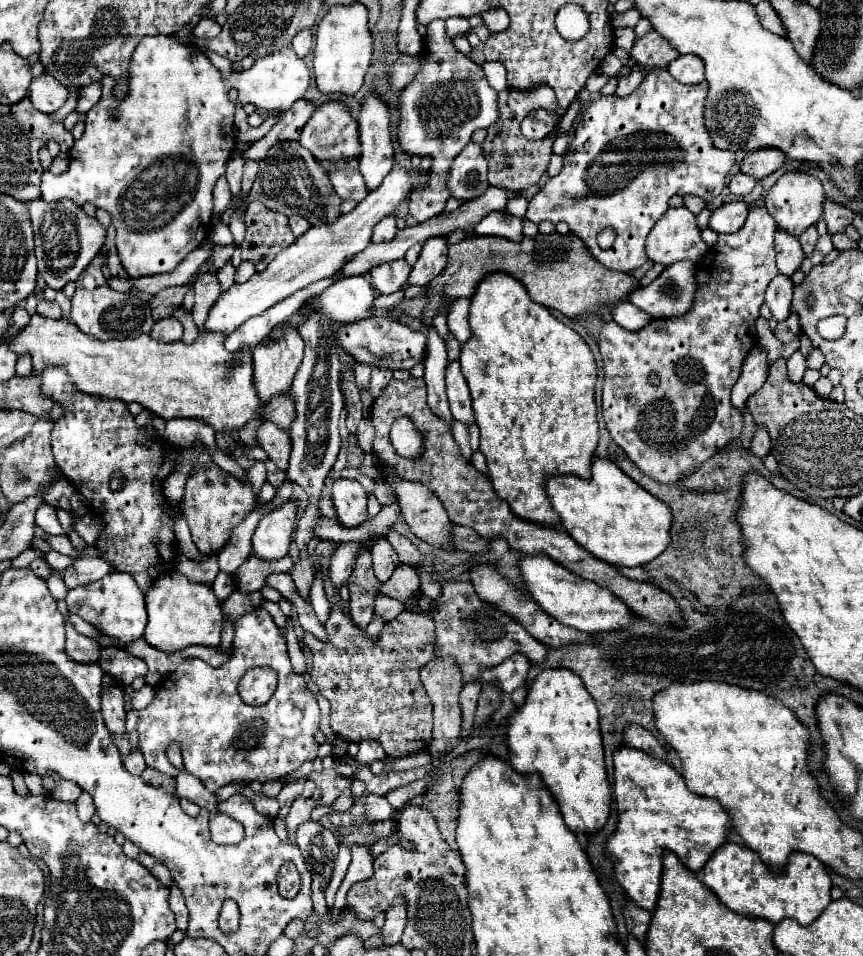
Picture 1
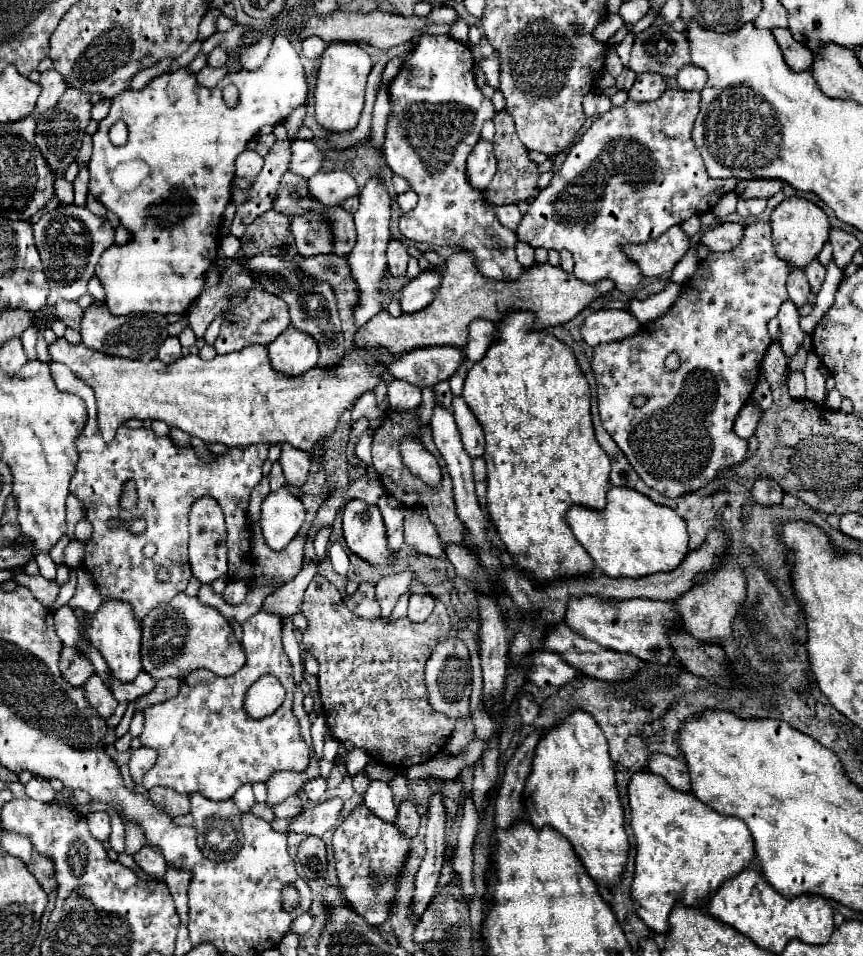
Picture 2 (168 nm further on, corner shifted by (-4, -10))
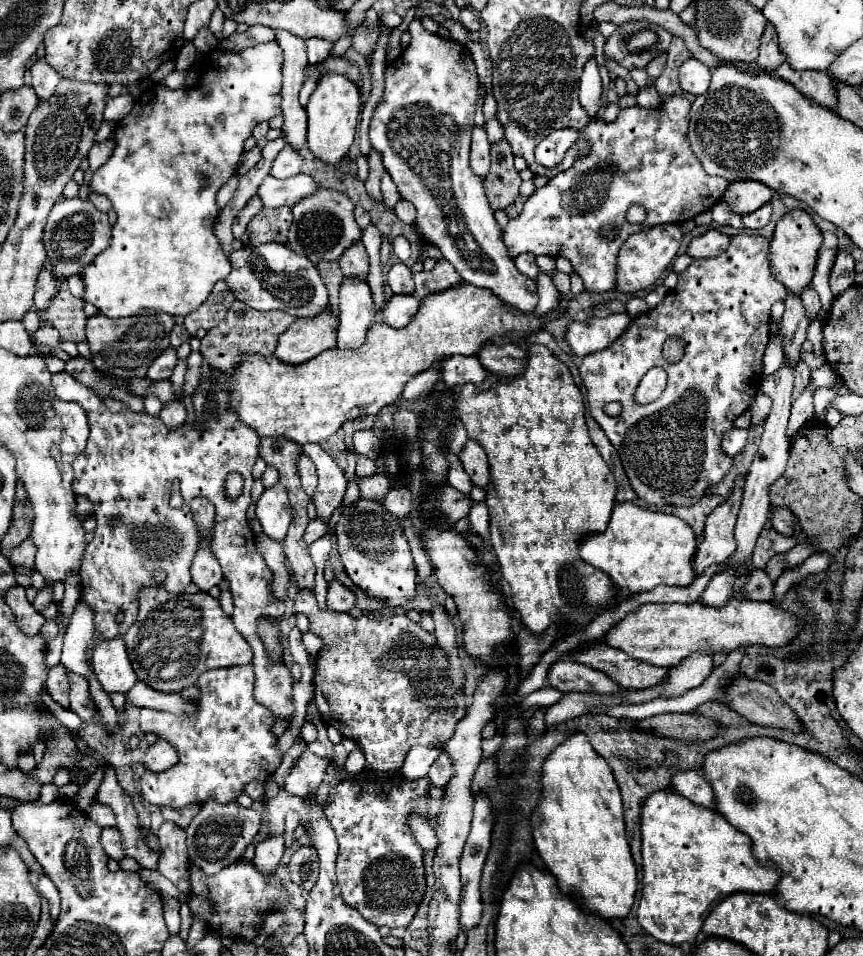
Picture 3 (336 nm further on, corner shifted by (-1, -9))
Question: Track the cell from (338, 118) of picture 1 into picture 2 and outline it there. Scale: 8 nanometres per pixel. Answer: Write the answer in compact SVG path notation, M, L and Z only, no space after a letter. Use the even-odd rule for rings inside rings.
M295 140L293 148L291 148L291 162L289 162L289 170L297 176L305 176L311 178L313 174L319 172L323 162L323 156L319 154L319 150L315 148L313 140Z

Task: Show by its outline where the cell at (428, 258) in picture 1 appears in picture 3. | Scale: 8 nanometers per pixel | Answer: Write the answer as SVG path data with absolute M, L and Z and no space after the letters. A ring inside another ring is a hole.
M392 295L392 299L384 305L384 323L400 329L416 315L420 307L420 297L416 295Z

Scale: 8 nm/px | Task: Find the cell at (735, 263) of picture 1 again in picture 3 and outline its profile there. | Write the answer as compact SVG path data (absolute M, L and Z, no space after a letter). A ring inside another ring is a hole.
M756 233L734 235L730 247L710 259L694 259L686 271L678 275L678 285L652 311L632 319L630 327L606 349L586 355L580 365L580 375L588 391L590 415L604 429L610 443L620 453L626 475L634 491L650 505L690 505L702 499L704 491L718 483L732 467L734 459L722 451L722 435L734 429L734 421L742 415L762 381L762 355L770 337L770 307L786 299L786 287L776 281L768 261L770 239ZM668 339L684 341L684 357L678 363L668 363L662 357L662 345ZM662 367L668 373L666 391L660 399L640 405L634 399L636 387L648 369ZM608 401L622 403L618 417L608 417L602 407Z

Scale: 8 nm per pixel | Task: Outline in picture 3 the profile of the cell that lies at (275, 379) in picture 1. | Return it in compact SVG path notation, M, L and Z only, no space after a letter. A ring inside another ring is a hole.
M326 313L314 319L296 319L280 337L274 355L288 363L300 365L306 359L314 359L322 351L336 347L338 315Z

